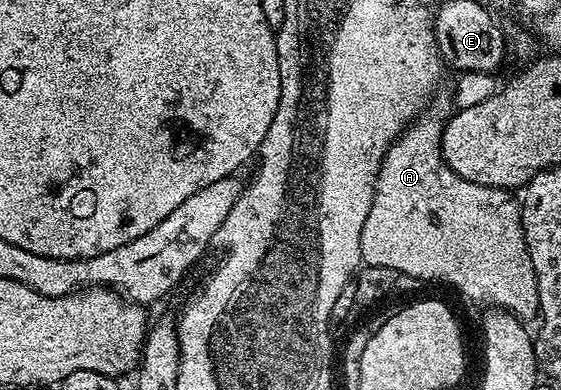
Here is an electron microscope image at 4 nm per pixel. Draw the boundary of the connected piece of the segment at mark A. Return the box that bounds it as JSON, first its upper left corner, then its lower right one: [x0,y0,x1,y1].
[361,97,541,319]

